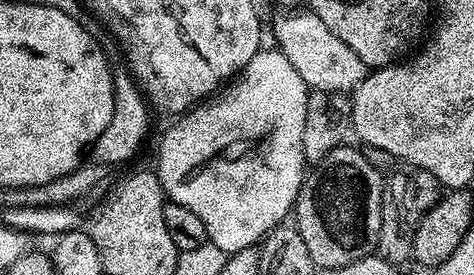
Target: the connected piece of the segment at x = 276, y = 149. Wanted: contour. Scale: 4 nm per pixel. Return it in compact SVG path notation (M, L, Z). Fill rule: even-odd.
M261 48L234 80L225 84L207 103L197 104L191 111L177 116L180 118L165 131L160 141L160 154L154 166L165 198L190 207L190 211L206 223L209 242L227 255L259 246L287 218L284 216L293 212L306 176L302 130L306 124L310 90L302 75L294 71L294 63L290 63L279 48L271 48Z

